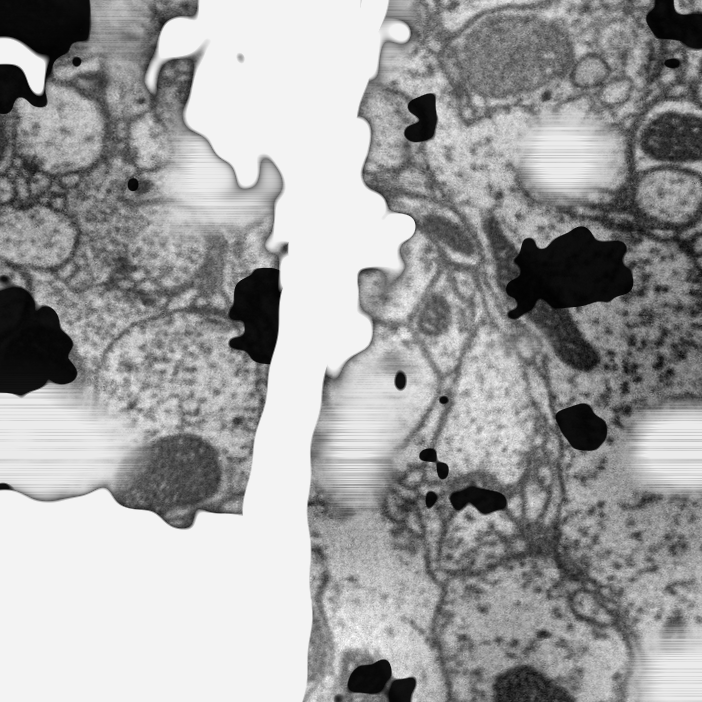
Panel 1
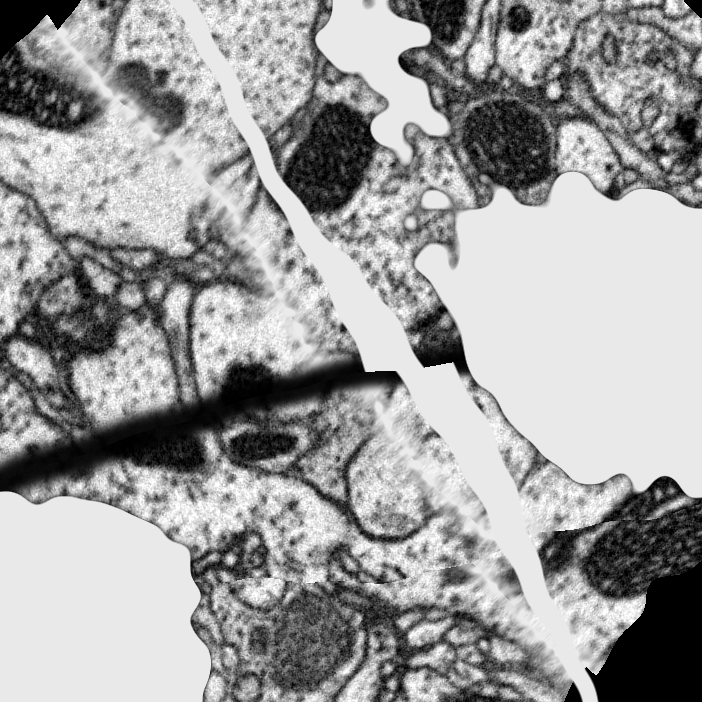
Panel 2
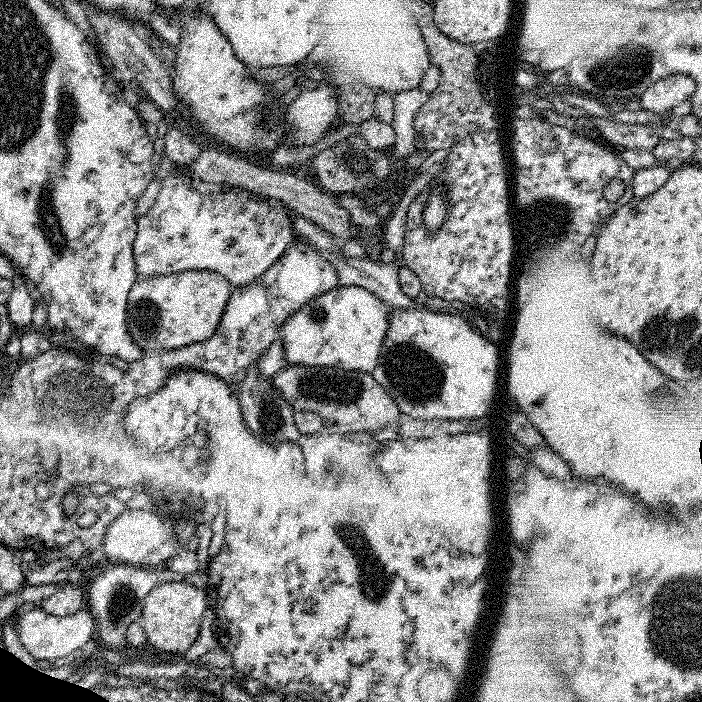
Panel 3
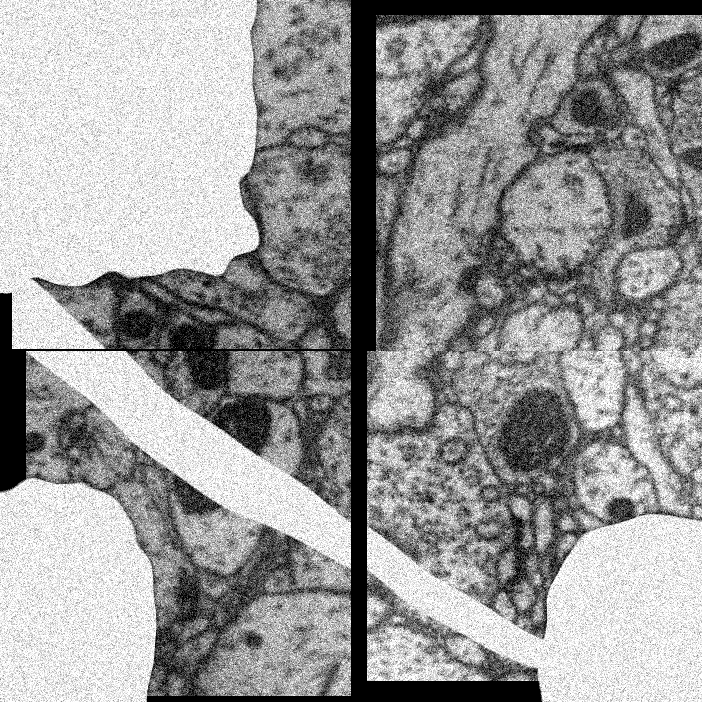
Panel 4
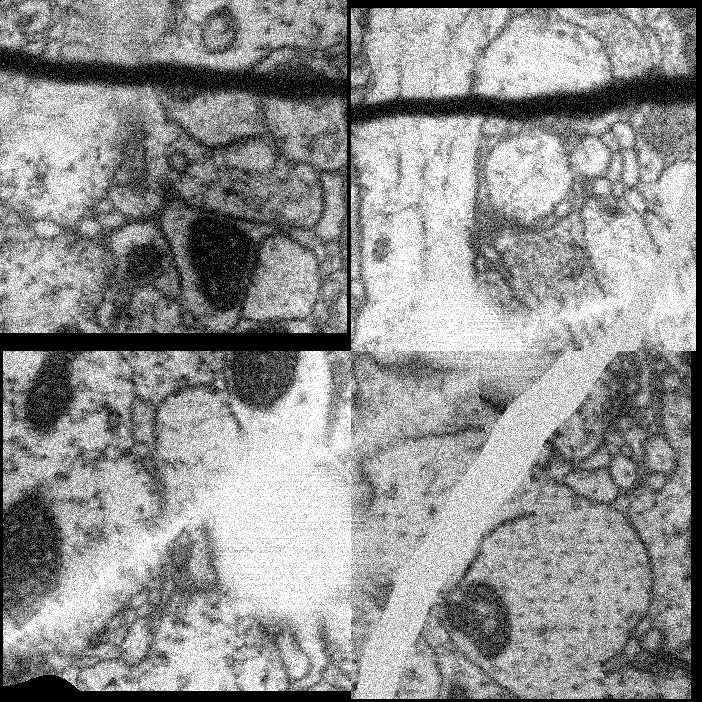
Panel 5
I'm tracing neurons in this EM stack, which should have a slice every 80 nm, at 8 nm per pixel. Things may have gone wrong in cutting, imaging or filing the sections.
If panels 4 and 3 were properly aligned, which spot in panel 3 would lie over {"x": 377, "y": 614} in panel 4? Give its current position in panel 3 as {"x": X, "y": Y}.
{"x": 581, "y": 253}

